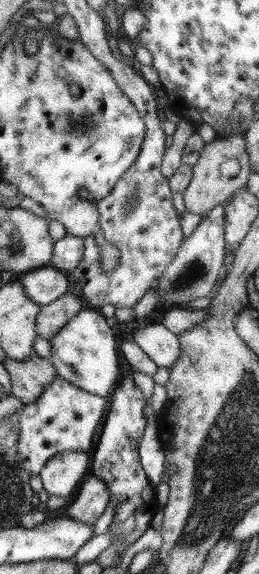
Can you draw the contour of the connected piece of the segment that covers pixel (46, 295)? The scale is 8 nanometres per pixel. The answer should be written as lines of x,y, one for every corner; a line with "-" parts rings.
49,265
25,273
21,277
21,286
33,302
45,306
69,292
69,277
65,271

